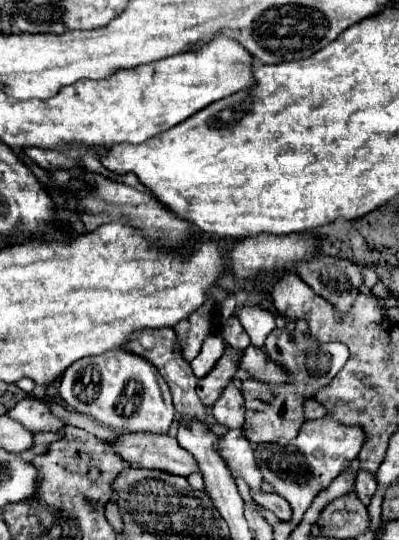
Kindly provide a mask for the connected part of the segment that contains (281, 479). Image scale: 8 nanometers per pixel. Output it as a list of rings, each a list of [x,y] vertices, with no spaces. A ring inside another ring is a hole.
[[[330,417],[306,421],[298,437],[290,441],[288,451],[274,449],[272,445],[264,445],[258,451],[260,459],[264,461],[260,471],[264,479],[274,487],[274,491],[290,503],[294,511],[292,521],[300,523],[304,511],[310,507],[312,499],[318,495],[314,493],[318,489],[314,489],[312,485],[316,483],[320,487],[328,487],[358,457],[364,441],[366,441],[366,433],[362,433],[362,427],[342,425]]]

